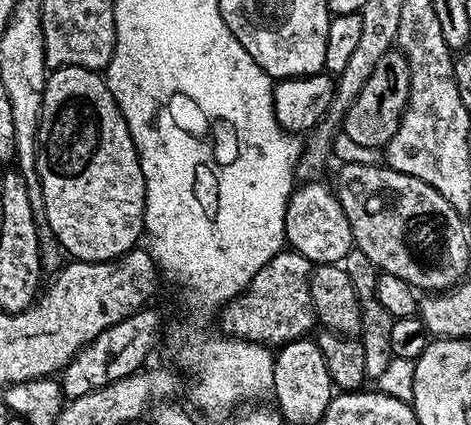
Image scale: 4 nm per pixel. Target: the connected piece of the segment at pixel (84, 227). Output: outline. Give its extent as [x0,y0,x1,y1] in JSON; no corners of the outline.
[36,65,144,261]

